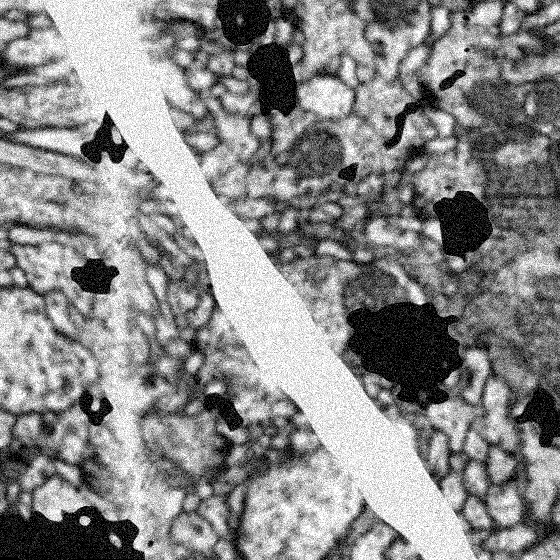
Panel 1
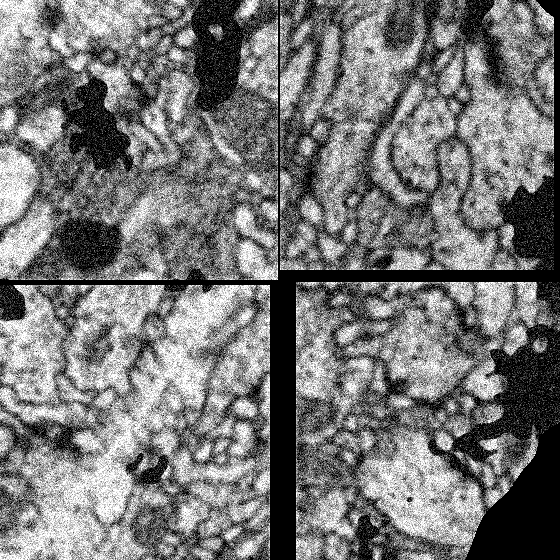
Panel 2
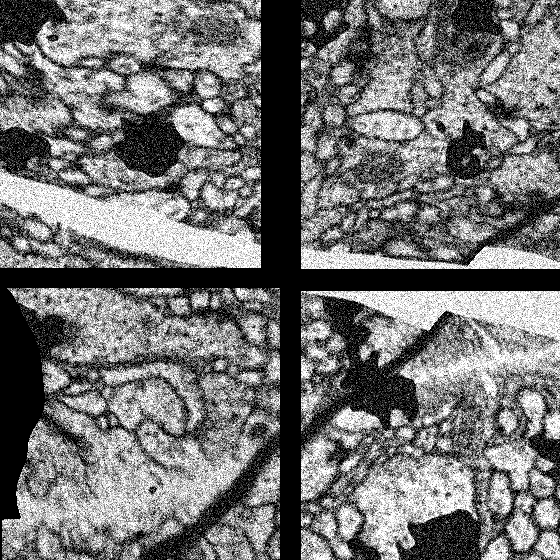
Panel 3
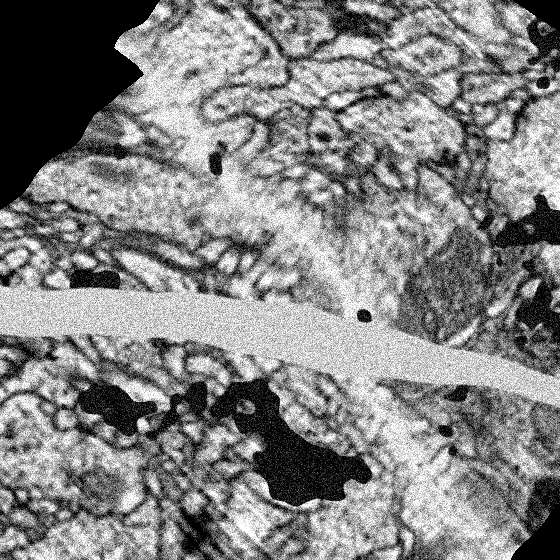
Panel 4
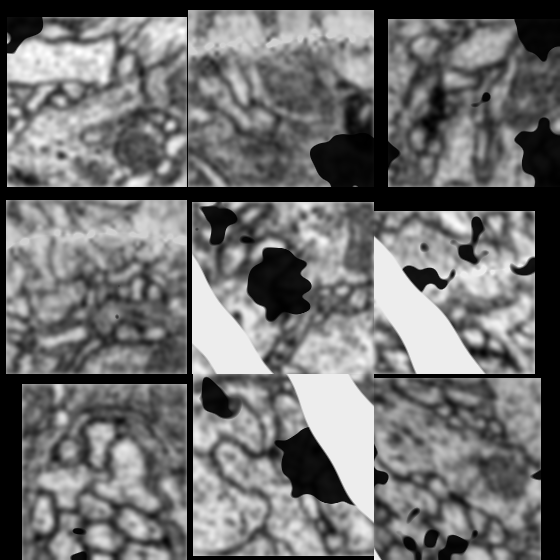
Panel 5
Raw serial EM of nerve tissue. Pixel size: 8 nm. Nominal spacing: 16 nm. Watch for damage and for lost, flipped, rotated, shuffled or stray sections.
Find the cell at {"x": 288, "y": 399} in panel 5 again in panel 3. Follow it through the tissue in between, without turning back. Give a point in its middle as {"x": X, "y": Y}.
{"x": 225, "y": 405}

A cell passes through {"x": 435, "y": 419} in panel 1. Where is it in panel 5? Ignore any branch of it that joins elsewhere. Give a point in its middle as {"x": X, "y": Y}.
{"x": 64, "y": 482}

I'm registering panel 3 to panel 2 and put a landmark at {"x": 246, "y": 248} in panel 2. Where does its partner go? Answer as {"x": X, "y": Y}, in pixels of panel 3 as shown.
{"x": 553, "y": 422}

